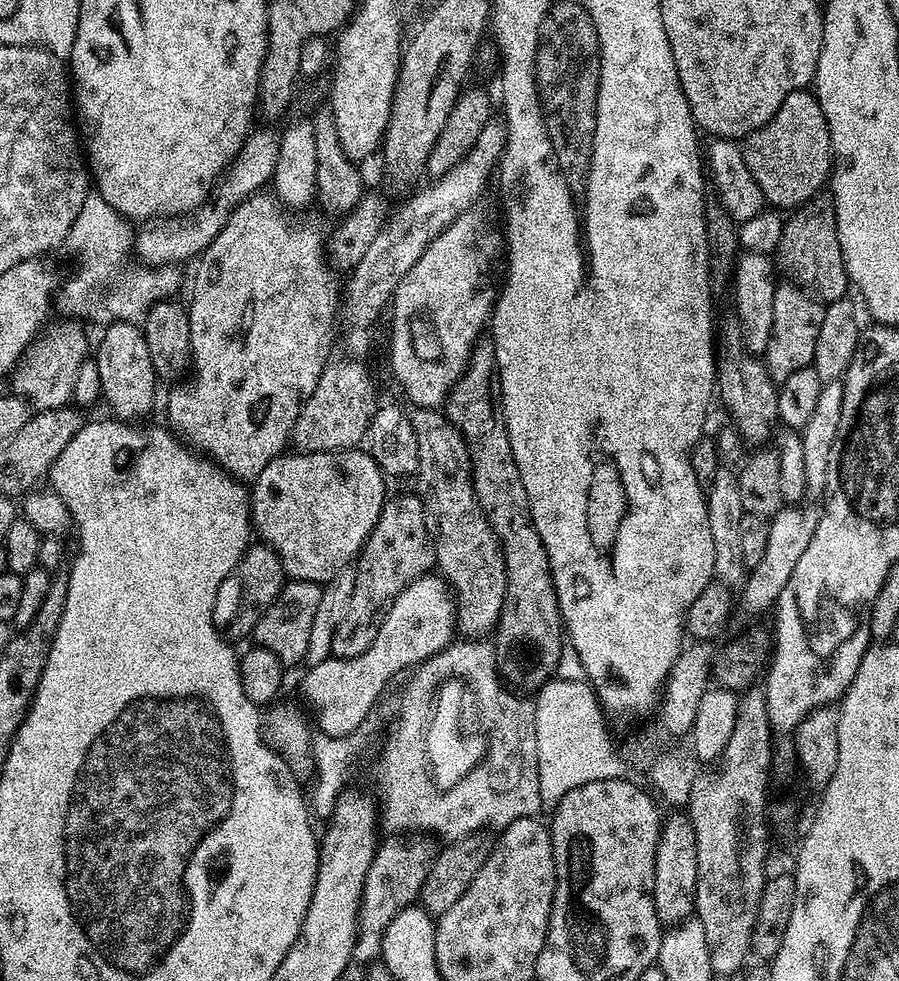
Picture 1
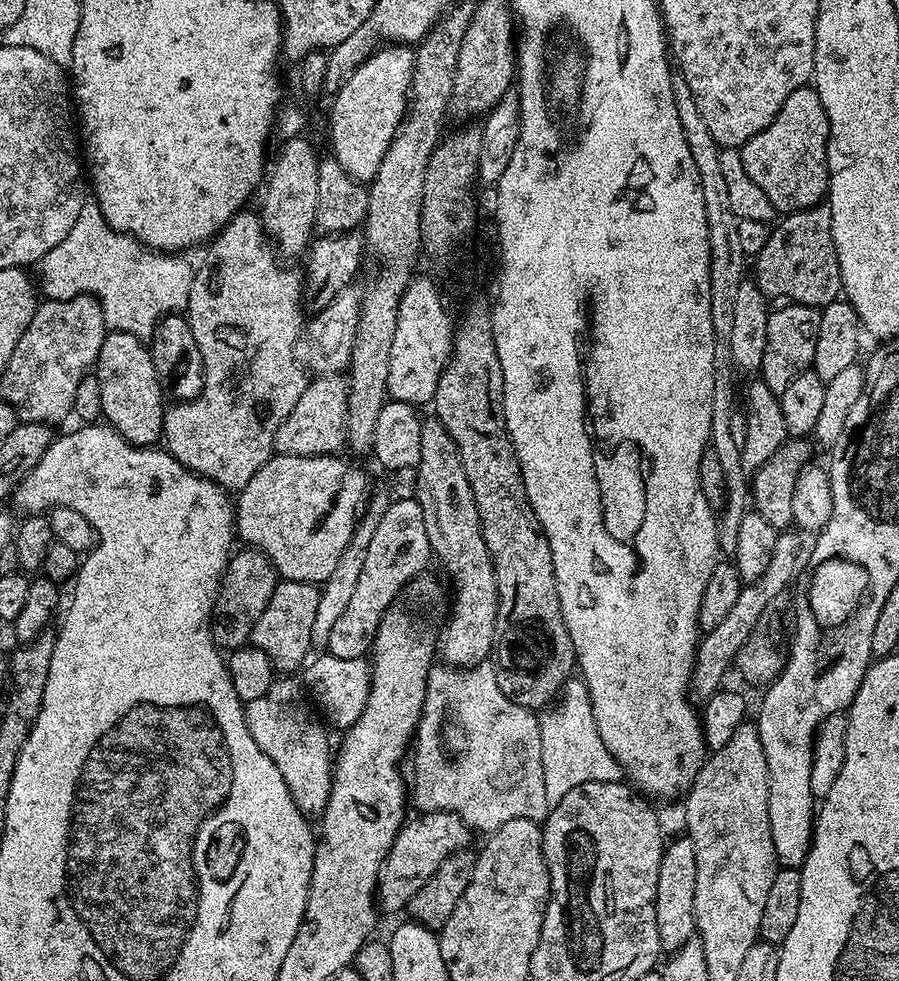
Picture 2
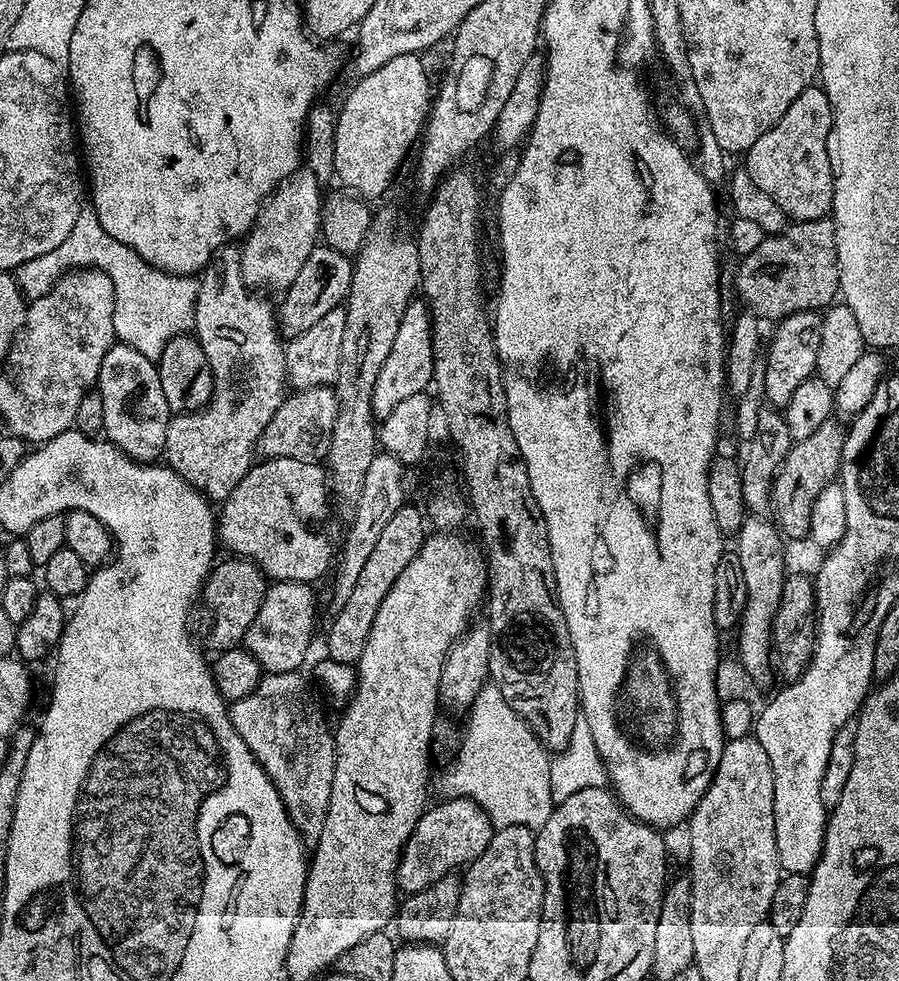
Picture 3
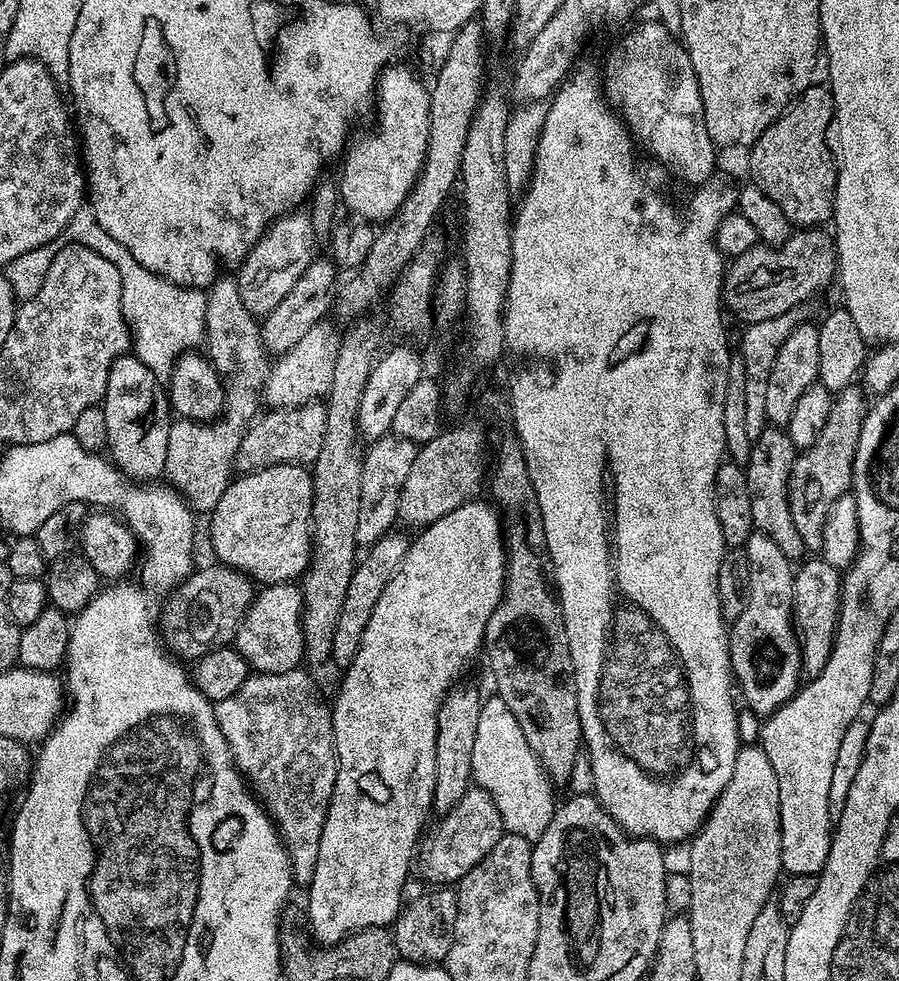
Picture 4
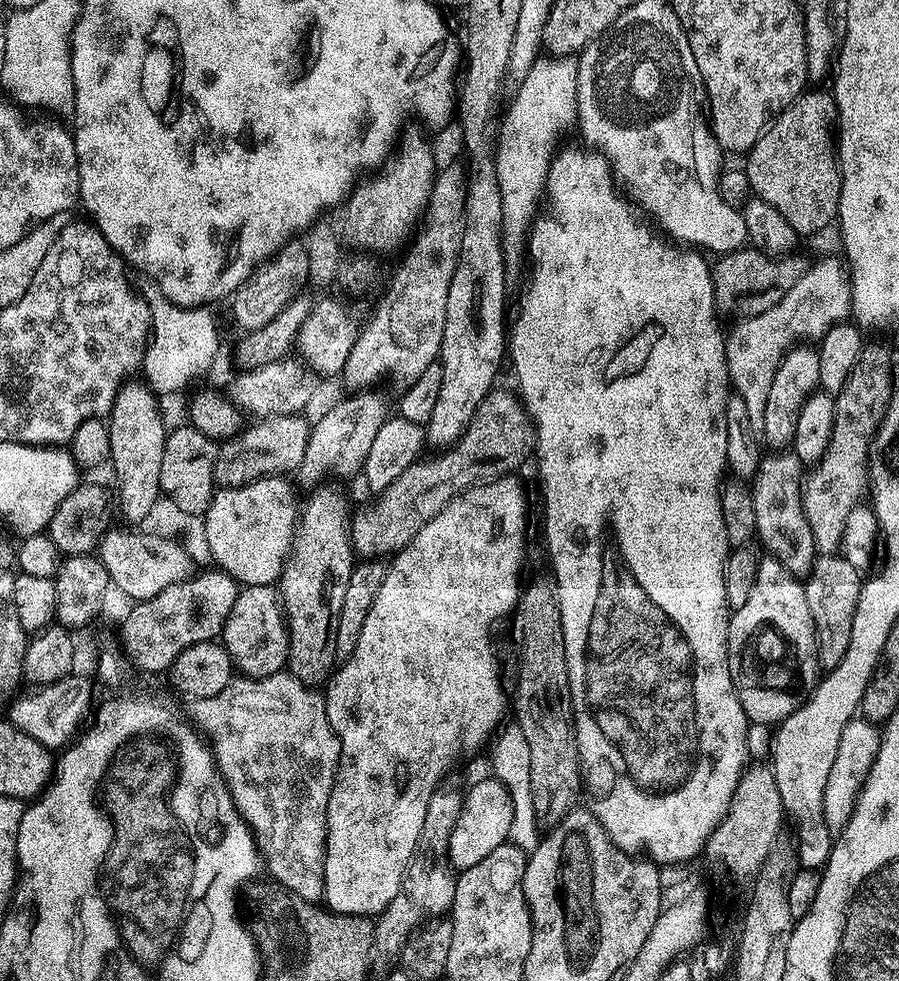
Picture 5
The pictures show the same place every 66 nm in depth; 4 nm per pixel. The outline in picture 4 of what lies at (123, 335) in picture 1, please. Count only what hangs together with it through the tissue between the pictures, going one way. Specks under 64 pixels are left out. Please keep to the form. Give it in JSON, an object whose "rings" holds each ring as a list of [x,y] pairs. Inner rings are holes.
{"rings":[[[134,354],[119,356],[114,366],[110,366],[102,407],[106,414],[106,452],[111,463],[133,482],[159,481],[166,466],[170,426],[174,423],[161,377],[156,376],[150,366],[142,366]]]}

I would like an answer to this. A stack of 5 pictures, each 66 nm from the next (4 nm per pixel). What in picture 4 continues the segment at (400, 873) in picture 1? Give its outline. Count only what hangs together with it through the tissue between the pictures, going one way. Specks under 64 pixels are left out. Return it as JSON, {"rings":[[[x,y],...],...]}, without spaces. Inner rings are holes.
{"rings":[[[469,786],[458,806],[443,813],[439,819],[440,825],[433,830],[432,841],[428,845],[425,843],[419,853],[418,868],[420,864],[420,872],[429,880],[429,885],[452,886],[494,850],[494,842],[505,833],[504,823],[498,814],[498,806],[494,806],[494,798],[479,786]]]}

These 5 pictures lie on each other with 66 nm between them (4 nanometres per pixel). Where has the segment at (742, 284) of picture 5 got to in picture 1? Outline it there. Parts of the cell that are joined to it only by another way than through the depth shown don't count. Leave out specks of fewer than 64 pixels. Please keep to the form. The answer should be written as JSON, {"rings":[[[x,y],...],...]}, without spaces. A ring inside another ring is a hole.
{"rings":[[[831,195],[816,196],[807,204],[801,204],[785,219],[782,242],[778,242],[774,253],[774,264],[783,275],[784,272],[788,275],[785,277],[791,283],[800,285],[821,302],[843,300],[849,295],[850,281],[842,258],[842,246],[838,242]]]}

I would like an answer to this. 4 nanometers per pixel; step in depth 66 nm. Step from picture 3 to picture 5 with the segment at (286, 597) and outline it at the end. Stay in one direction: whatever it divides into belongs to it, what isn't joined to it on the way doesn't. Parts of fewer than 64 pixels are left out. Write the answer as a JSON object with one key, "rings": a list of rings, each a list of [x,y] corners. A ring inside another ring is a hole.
{"rings":[[[273,585],[244,586],[222,633],[222,643],[233,665],[250,680],[270,678],[285,671],[288,662],[288,622],[279,591]]]}

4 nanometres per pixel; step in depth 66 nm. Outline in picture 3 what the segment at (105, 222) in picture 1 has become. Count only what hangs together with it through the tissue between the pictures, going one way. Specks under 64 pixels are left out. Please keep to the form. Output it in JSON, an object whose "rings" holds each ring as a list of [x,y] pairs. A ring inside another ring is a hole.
{"rings":[[[99,230],[71,232],[59,246],[50,250],[50,254],[38,254],[38,258],[30,258],[30,262],[22,262],[22,266],[15,268],[14,275],[25,301],[31,302],[42,298],[65,272],[78,268],[96,268],[108,275],[114,286],[114,334],[119,343],[134,346],[138,354],[159,361],[170,338],[195,329],[199,279],[171,276],[169,272],[158,270],[147,264],[133,248]]]}

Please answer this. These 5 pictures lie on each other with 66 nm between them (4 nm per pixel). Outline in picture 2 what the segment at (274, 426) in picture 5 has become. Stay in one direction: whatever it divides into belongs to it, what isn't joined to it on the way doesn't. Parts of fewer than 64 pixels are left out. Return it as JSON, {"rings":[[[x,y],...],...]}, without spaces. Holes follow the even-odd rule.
{"rings":[[[343,375],[316,376],[298,398],[298,406],[278,426],[275,451],[282,456],[330,456],[346,444],[348,382]]]}

